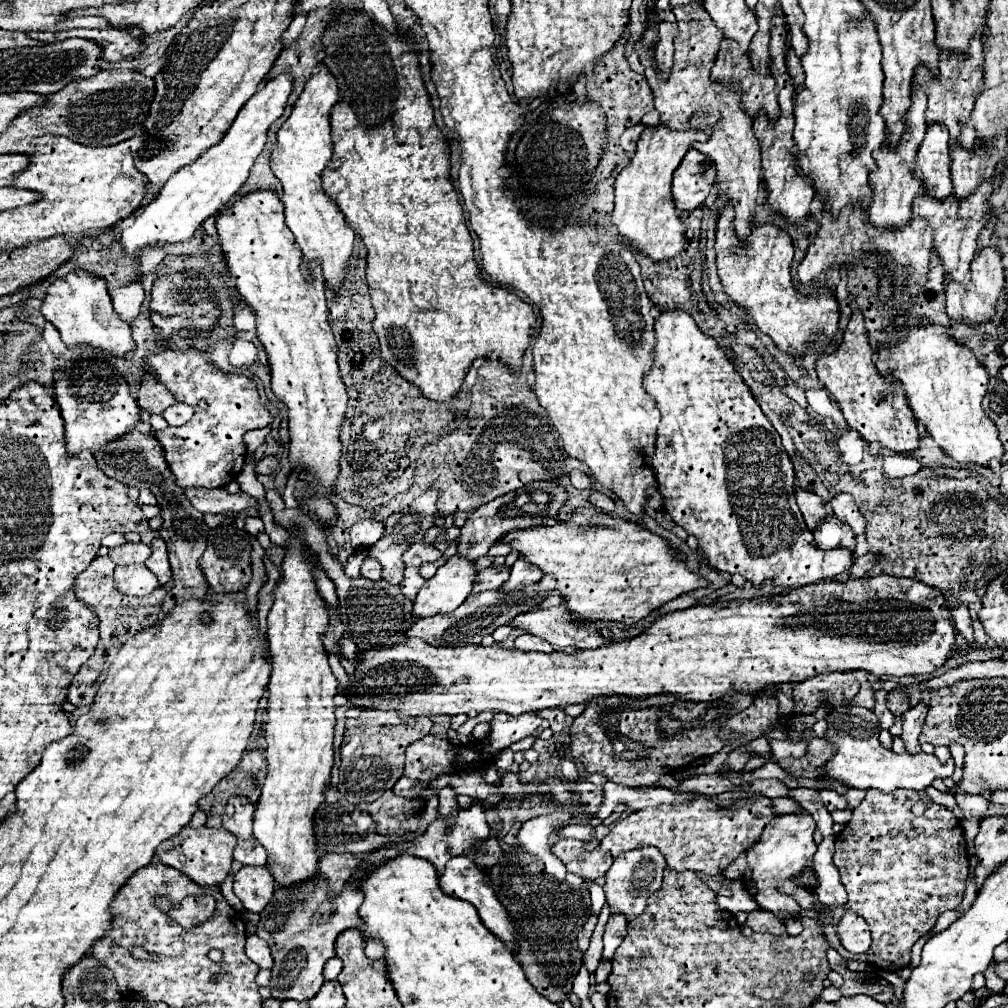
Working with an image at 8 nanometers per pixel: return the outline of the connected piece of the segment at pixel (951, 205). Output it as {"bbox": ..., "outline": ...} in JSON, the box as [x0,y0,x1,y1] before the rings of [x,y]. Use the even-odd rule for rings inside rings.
{"bbox":[912,180,996,282],"outline":[[[988,180],[988,184],[980,186],[964,204],[956,204],[956,196],[948,196],[948,200],[932,200],[932,196],[924,194],[920,200],[916,200],[912,212],[914,216],[926,218],[928,224],[934,230],[934,252],[940,258],[940,264],[946,272],[946,278],[954,282],[968,282],[968,272],[970,264],[974,260],[974,250],[976,250],[976,238],[980,228],[990,220],[990,212],[986,208],[986,200],[990,198],[992,190],[996,186],[996,180]]]}

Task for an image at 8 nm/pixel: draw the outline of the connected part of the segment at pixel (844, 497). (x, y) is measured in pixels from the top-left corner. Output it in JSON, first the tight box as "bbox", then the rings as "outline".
{"bbox":[830,494,866,534],"outline":[[[838,494],[838,496],[834,496],[830,500],[830,506],[832,506],[834,516],[840,522],[848,524],[854,534],[862,534],[866,530],[866,520],[860,514],[860,510],[858,510],[858,506],[856,506],[856,502],[854,502],[854,498],[850,494]]]}

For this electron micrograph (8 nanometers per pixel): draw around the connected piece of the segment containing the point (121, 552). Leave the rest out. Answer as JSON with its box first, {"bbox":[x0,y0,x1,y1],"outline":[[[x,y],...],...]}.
{"bbox":[108,542,152,566],"outline":[[[138,542],[138,544],[124,544],[124,546],[118,546],[118,548],[112,548],[108,558],[116,566],[130,566],[130,564],[144,564],[150,554],[152,554],[150,546]]]}

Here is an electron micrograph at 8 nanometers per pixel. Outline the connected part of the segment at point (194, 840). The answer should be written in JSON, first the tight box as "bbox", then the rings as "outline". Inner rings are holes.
{"bbox":[156,826,236,888],"outline":[[[186,826],[176,838],[160,844],[160,848],[156,850],[156,856],[162,864],[180,870],[198,886],[212,888],[212,886],[220,886],[228,878],[228,874],[232,872],[234,846],[236,846],[236,838],[230,832],[224,832],[224,828],[212,830],[206,826],[204,828]]]}

